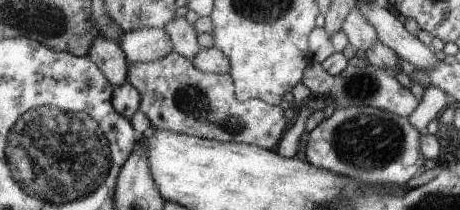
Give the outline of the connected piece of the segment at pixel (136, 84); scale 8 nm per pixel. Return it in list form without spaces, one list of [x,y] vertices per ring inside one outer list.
[[[176,51],[155,62],[129,64],[127,83],[139,92],[139,110],[155,129],[275,150],[287,128],[287,118],[281,106],[269,106],[260,99],[239,100],[233,78],[228,73],[202,72],[194,68],[192,60]]]

